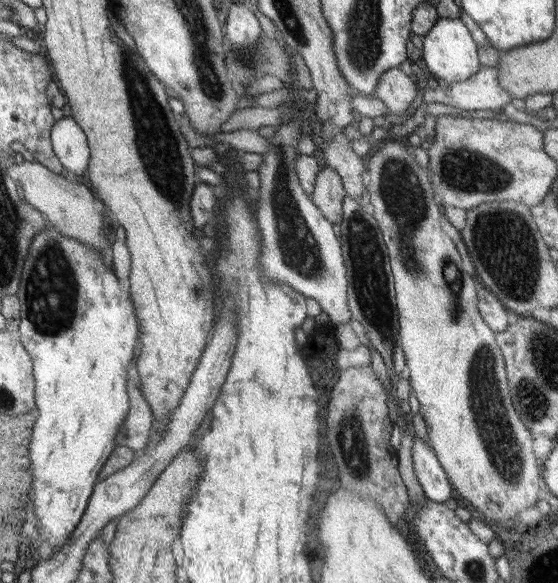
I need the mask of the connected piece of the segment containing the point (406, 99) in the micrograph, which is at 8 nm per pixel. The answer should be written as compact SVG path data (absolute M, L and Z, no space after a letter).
M397 67L391 68L378 78L374 93L384 102L389 113L401 116L417 98L416 79Z

